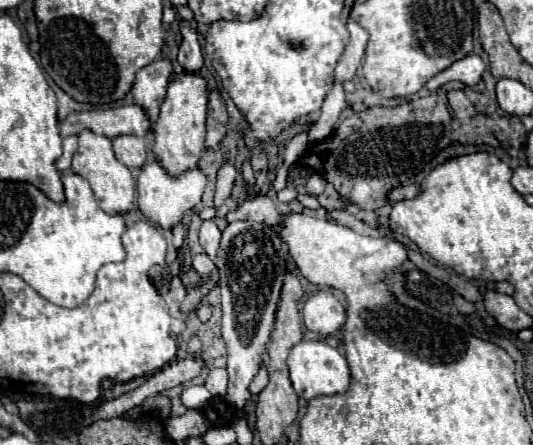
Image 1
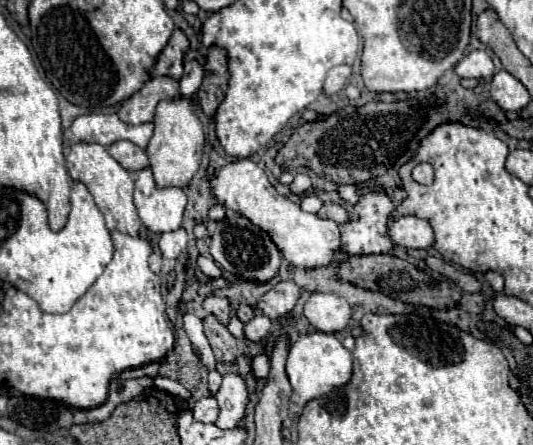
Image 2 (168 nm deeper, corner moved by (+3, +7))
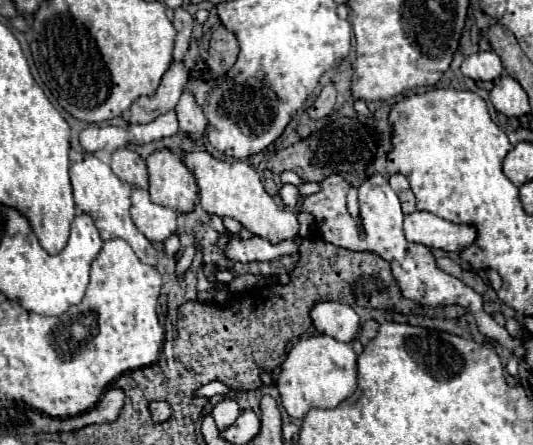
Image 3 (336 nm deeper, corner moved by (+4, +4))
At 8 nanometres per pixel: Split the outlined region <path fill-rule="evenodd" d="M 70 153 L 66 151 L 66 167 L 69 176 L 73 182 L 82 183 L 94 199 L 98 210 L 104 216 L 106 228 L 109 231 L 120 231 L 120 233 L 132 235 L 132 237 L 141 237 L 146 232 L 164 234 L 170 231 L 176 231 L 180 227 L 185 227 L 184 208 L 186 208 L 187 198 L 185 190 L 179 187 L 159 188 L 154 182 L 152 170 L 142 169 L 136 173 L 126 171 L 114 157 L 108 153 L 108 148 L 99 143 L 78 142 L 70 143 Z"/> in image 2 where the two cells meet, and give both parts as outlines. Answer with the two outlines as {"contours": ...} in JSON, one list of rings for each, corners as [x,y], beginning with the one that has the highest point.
{"contours":[[[[78,142],[70,143],[70,153],[66,151],[66,167],[73,182],[82,183],[94,199],[98,210],[104,216],[106,228],[109,231],[141,237],[145,231],[140,216],[133,203],[133,191],[135,189],[134,173],[126,171],[114,157],[108,153],[108,148],[99,143]]],[[[142,169],[134,173],[133,203],[144,231],[164,234],[185,227],[184,208],[187,198],[179,187],[159,188],[154,182],[152,170]]]]}

